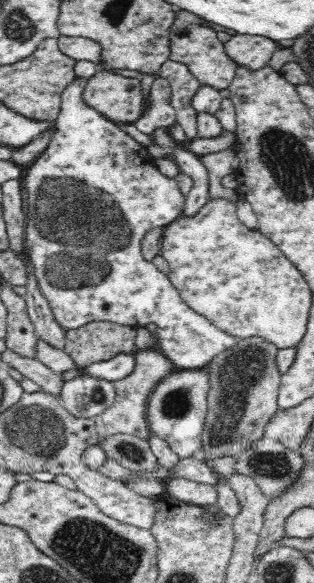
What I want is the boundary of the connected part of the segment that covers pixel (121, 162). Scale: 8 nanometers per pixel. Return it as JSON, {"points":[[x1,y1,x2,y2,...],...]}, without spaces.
{"points":[[76,61,74,65,74,74,76,78,70,81,60,95,60,110,58,116,54,119,56,122,56,131,53,133,53,141,49,147,43,151,42,155,37,157,31,164,25,168,22,178,25,190,25,208,26,208,26,229,24,237,25,251,31,263,32,274,38,281,41,293,47,298,49,307,53,312,55,321,65,330,79,329,81,325,87,325,91,321,109,321,123,326,146,326,154,323,159,326,159,349,175,364,177,369,199,369,205,368,216,355,237,345,238,338,219,330,213,323,209,322,200,313,191,309,170,282,168,276,161,273,159,269,153,266,153,263,145,261,141,255,141,239,143,235,149,233,153,227,164,228,173,221,182,216,184,202,186,197,181,194,177,182,174,178,167,177,155,169,154,158,151,157,151,149,147,148,133,140,129,134,125,134,117,123,112,122,105,114,101,114,93,106,87,105,83,100,85,84,88,78,96,74,99,68,90,61]]}

